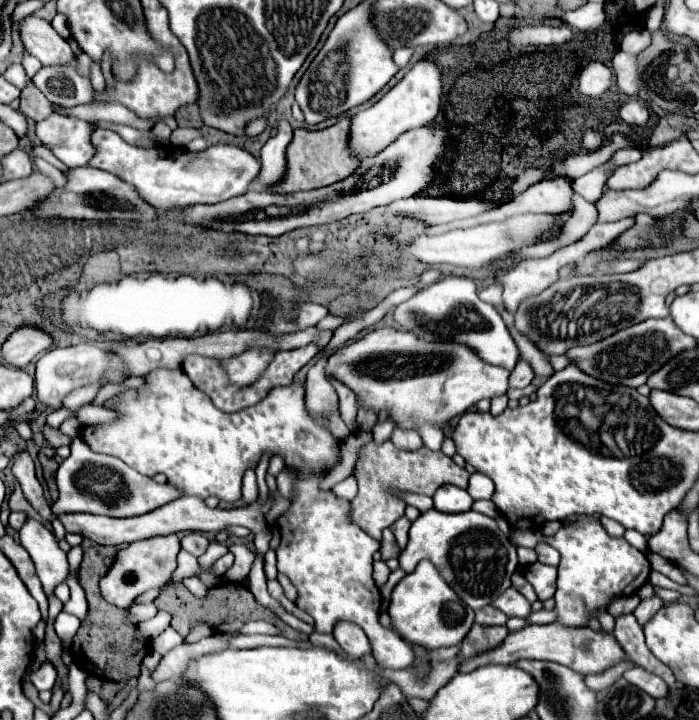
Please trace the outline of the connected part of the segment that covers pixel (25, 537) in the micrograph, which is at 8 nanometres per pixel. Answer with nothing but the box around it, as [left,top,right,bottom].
[19,519,69,595]

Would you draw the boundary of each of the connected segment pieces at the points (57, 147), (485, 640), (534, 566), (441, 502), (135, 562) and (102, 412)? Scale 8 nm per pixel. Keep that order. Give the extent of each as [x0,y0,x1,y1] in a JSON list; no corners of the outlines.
[[35,113,95,169],[461,625,509,659],[525,563,557,601],[433,485,473,513],[99,533,181,609],[77,405,119,425]]

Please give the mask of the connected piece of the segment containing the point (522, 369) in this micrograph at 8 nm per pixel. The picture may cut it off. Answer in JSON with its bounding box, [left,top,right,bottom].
[509,359,535,389]

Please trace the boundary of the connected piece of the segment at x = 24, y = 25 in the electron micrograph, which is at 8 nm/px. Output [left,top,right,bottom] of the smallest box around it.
[21,17,73,65]

